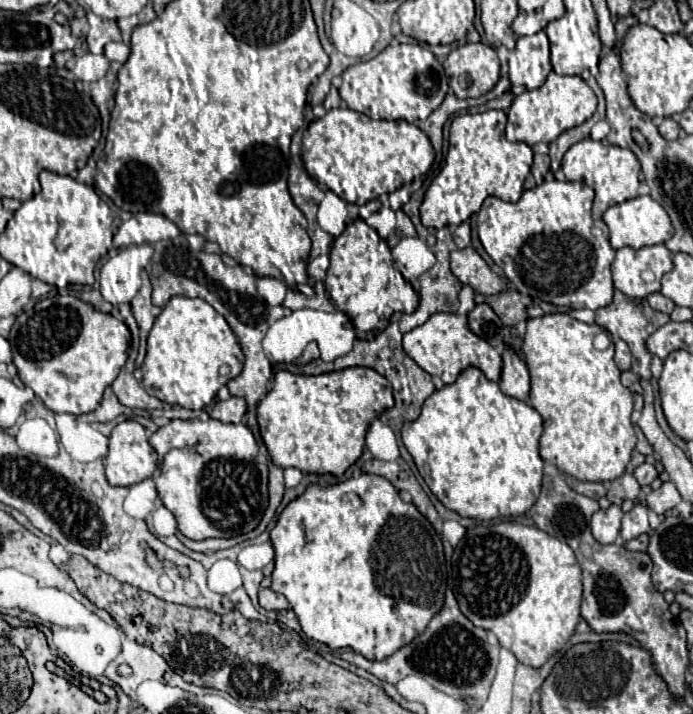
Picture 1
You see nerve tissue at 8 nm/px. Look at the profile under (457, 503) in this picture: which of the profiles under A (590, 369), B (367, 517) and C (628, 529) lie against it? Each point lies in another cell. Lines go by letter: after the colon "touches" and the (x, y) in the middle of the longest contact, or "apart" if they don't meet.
A: touches (542, 431)
B: apart
C: apart

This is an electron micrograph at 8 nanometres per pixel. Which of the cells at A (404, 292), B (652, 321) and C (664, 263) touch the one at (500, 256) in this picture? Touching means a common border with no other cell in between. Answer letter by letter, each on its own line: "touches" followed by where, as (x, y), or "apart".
A: apart
B: touches (609, 304)
C: touches (610, 270)

